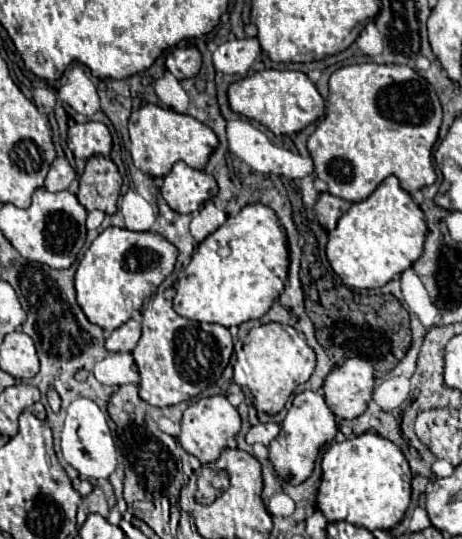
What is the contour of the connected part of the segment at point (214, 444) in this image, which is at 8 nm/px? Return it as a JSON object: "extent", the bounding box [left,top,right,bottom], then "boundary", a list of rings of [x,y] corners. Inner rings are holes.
{"extent":[178,396,240,464],"boundary":[[[210,396],[200,398],[198,402],[190,404],[182,416],[182,434],[178,436],[180,446],[196,456],[202,464],[216,462],[222,450],[226,448],[228,438],[234,438],[240,430],[240,414],[238,410],[226,400],[226,396]]]}

